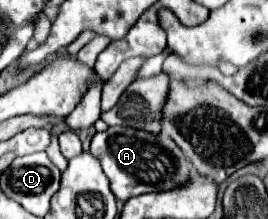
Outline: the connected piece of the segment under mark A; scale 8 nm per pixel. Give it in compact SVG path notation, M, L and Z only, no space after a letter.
M110 126L108 130L94 134L90 152L100 158L102 170L110 180L110 190L118 200L128 200L150 192L178 190L192 178L192 166L184 152L164 134L152 134L128 126Z

